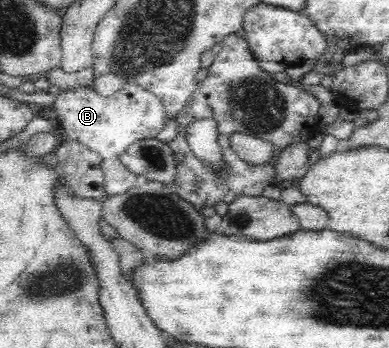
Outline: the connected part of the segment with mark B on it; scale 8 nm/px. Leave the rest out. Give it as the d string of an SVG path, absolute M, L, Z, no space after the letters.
M93 83L78 89L68 89L56 95L54 109L68 140L76 140L100 154L106 196L120 195L141 182L121 161L120 154L136 141L153 138L162 131L167 115L159 97L138 84L124 83L108 97L98 95Z

